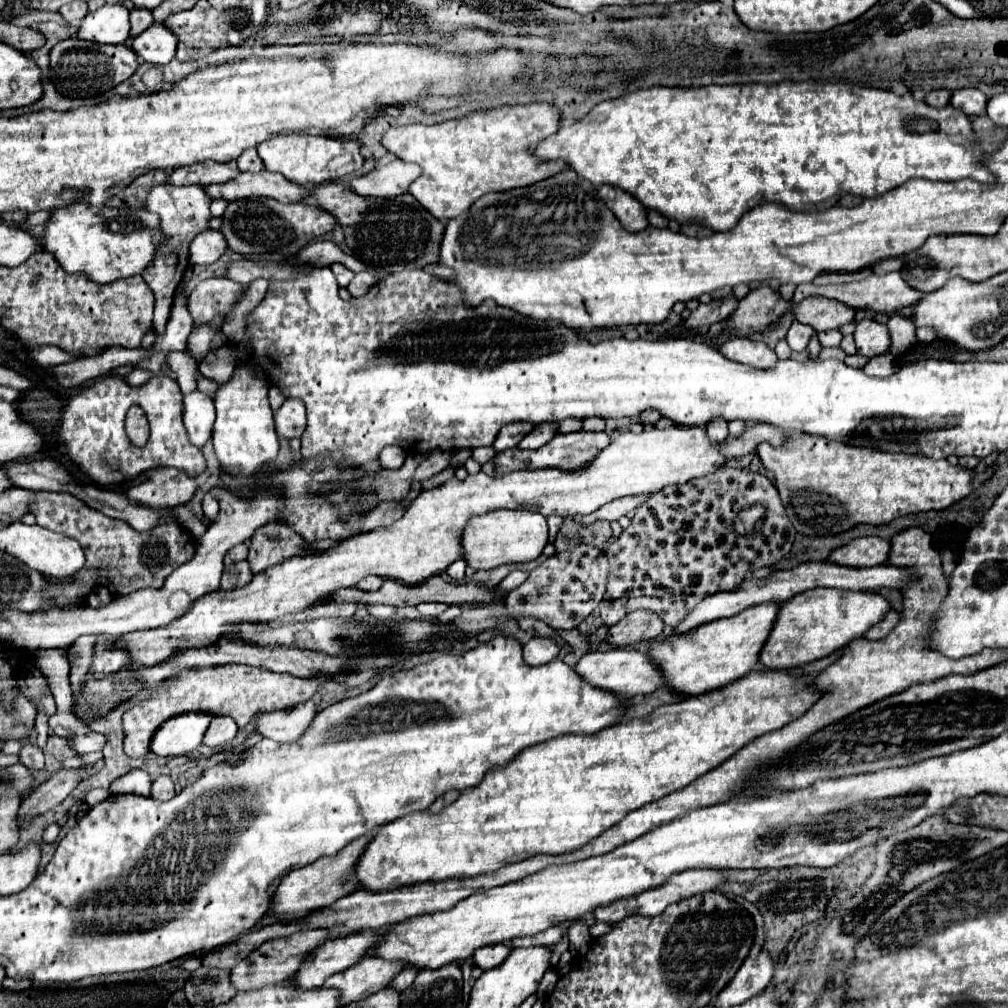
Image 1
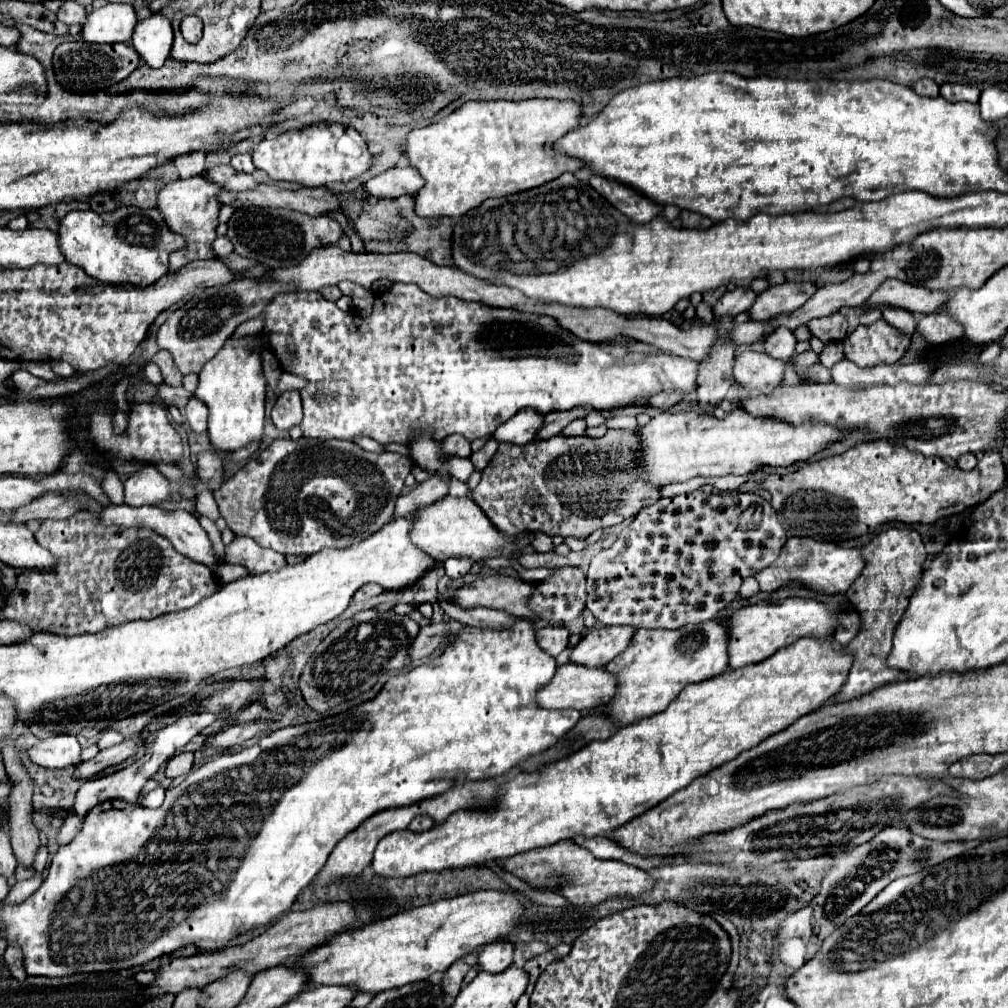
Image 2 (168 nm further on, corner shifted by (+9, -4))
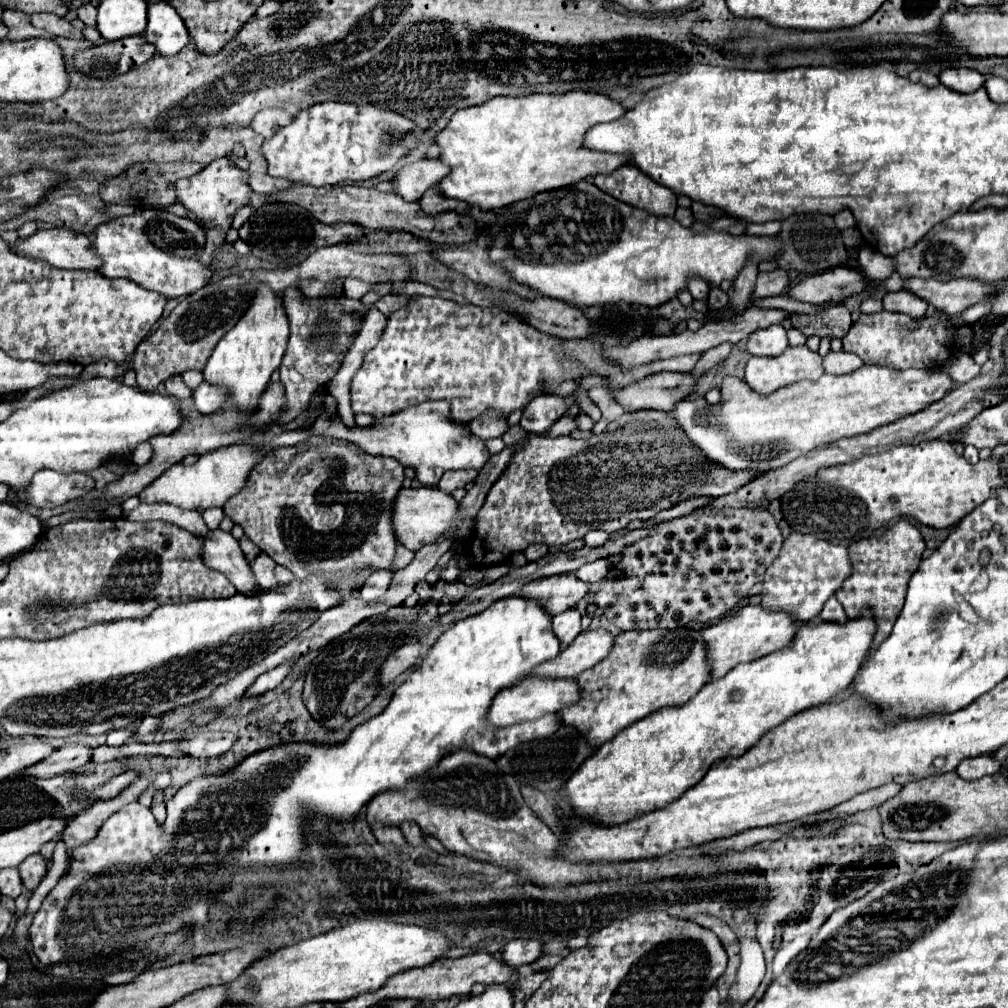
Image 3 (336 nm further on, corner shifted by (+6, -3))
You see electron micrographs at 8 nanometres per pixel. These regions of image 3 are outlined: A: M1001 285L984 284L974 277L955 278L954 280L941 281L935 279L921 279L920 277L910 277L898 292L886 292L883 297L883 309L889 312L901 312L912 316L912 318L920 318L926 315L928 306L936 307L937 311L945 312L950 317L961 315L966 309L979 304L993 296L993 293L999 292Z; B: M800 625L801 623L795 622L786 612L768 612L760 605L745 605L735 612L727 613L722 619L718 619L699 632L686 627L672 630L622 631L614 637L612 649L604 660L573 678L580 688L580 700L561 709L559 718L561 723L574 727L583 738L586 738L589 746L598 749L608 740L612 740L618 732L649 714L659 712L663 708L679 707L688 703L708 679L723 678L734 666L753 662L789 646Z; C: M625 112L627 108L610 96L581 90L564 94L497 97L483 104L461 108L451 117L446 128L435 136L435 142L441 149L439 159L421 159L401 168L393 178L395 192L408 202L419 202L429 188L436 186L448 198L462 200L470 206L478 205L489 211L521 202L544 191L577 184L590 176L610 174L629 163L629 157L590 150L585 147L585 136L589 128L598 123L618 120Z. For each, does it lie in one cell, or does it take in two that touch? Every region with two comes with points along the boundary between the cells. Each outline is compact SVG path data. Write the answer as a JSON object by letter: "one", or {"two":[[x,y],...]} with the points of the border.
{"A":{"two":[[903,289],[910,289],[928,305]]},"B":{"two":[[701,631],[700,635],[705,645],[710,678]]},"C":{"two":[[438,159],[445,161],[449,165],[450,171],[436,186]]}}

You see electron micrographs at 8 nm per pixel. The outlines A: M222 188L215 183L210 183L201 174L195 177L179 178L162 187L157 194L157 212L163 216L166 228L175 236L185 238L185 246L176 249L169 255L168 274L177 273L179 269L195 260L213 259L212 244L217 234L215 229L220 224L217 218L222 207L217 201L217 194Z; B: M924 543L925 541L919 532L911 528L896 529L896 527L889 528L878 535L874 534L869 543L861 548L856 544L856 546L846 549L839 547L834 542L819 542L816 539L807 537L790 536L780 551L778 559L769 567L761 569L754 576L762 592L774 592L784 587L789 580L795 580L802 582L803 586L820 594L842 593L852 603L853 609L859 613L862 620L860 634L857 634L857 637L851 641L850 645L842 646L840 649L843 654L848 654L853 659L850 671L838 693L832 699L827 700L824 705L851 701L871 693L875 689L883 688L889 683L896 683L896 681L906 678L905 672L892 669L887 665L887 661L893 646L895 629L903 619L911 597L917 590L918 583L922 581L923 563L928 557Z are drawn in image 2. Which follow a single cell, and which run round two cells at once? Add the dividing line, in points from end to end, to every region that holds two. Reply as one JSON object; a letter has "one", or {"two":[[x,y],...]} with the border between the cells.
{"A":"one","B":{"two":[[861,547],[865,562],[864,566],[844,593]]}}

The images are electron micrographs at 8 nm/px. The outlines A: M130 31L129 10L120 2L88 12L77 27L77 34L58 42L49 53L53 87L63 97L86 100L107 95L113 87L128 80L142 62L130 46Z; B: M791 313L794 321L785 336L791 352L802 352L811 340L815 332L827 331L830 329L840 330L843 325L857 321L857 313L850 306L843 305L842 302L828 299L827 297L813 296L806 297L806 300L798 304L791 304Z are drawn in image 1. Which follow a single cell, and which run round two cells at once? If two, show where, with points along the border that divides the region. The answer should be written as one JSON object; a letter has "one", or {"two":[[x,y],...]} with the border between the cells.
{"A":{"two":[[75,35],[84,40],[102,43],[129,43]]},"B":{"two":[[794,320],[809,324],[815,331]]}}

